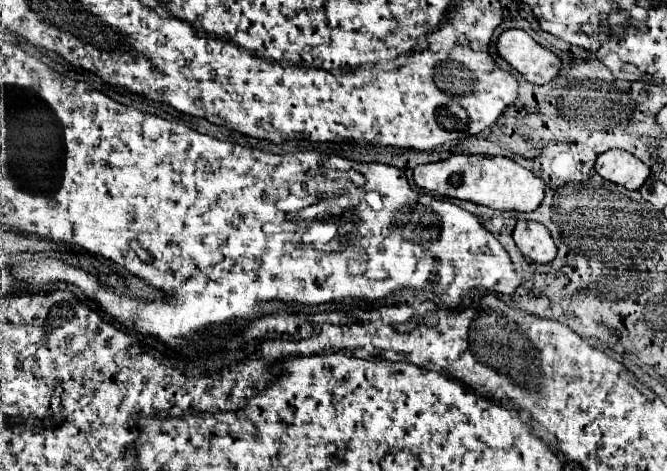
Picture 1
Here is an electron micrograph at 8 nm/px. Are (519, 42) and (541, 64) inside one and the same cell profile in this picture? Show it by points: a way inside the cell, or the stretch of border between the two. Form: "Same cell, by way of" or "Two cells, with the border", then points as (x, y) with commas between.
Same cell, by way of (528, 58)

